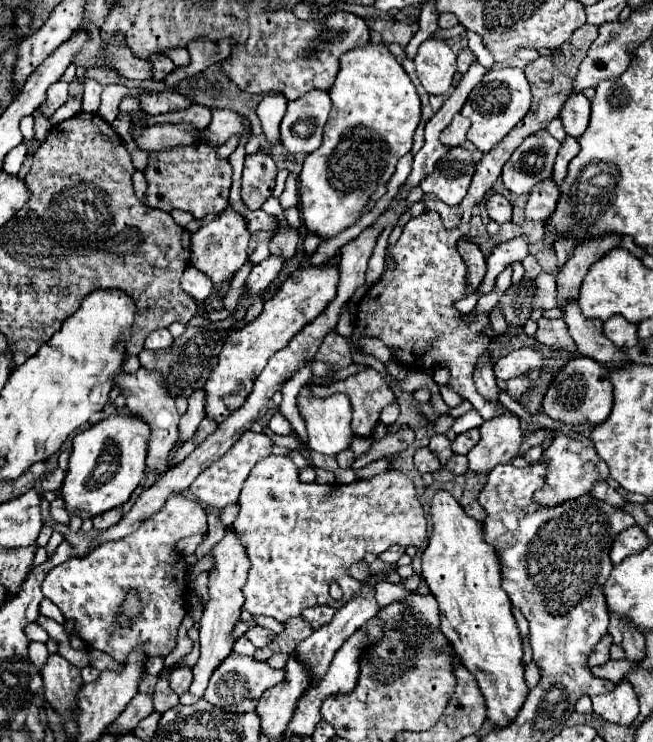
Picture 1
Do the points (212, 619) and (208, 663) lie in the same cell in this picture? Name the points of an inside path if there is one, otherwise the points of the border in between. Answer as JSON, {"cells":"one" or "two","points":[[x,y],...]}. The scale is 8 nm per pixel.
{"cells":"one","points":[[206,661]]}

